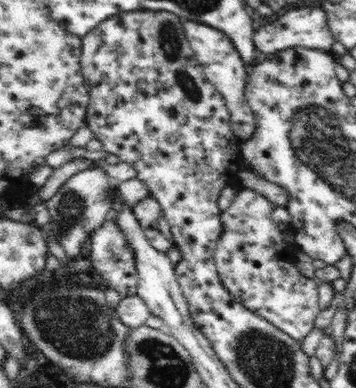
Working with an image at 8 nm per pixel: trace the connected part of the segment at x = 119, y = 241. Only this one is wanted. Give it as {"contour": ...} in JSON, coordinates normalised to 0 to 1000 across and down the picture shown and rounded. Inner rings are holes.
{"contour":[[[312,541],[298,572],[256,603],[256,678],[261,693],[295,722],[303,742],[326,747],[343,768],[385,758],[385,691],[379,688],[379,652],[368,631],[354,621],[346,595],[329,580],[329,546]]]}

